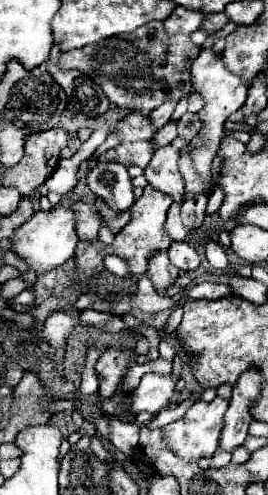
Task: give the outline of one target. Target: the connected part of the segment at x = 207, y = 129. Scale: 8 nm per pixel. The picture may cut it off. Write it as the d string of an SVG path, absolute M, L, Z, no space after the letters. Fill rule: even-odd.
M202 49L200 55L194 59L192 63L192 69L190 69L190 75L192 75L192 85L194 89L204 97L206 101L206 107L198 113L200 119L202 119L202 129L200 129L200 135L206 139L206 145L202 149L194 149L192 151L192 157L194 157L194 167L196 171L200 171L200 175L204 177L206 183L210 183L210 163L212 163L212 157L218 149L218 143L220 143L220 137L222 137L222 121L228 119L230 113L238 111L244 101L246 101L246 93L248 93L248 83L242 81L238 75L232 75L232 71L228 71L224 67L224 61L220 55L216 55L212 49Z

